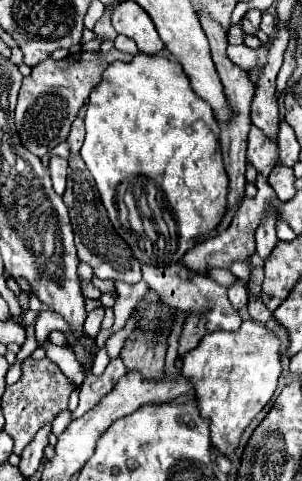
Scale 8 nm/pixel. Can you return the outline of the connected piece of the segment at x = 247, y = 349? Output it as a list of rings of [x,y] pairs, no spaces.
[[[245,321],[239,333],[207,333],[183,359],[181,375],[193,383],[199,413],[209,421],[211,443],[219,453],[231,457],[247,425],[271,401],[277,389],[281,375],[279,339],[257,321]]]

